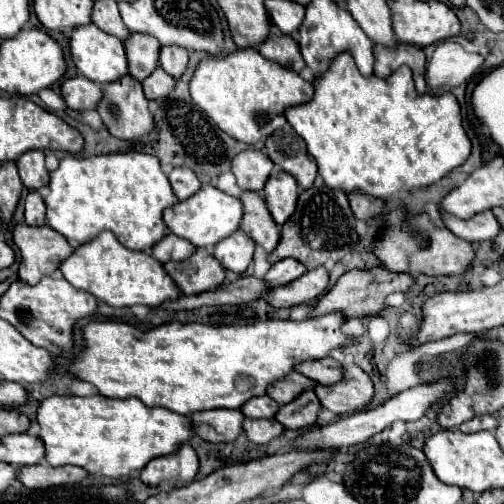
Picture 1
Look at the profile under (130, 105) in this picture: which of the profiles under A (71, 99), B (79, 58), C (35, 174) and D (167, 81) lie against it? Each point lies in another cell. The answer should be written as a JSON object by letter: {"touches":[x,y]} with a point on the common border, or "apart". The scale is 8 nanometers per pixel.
{"A":{"touches":[100,96]},"B":{"touches":[115,80]},"C":"apart","D":{"touches":[144,93]}}

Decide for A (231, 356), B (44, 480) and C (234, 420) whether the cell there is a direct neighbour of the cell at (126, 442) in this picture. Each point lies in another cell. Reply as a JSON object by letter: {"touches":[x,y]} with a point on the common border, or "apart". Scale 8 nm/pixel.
{"A":{"touches":[143,403]},"B":{"touches":[66,465]},"C":{"touches":[191,426]}}

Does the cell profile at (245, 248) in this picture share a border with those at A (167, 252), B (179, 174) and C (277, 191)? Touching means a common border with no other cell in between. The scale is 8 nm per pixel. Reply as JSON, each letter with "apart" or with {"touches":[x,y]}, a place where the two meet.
{"A":"apart","B":"apart","C":"apart"}

